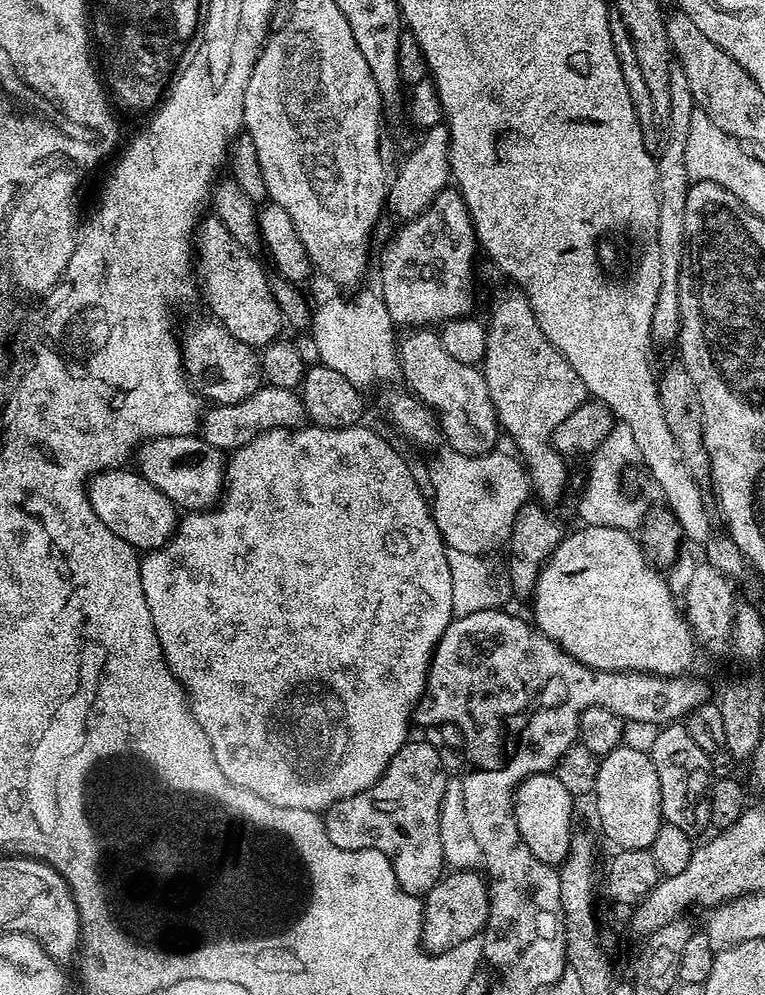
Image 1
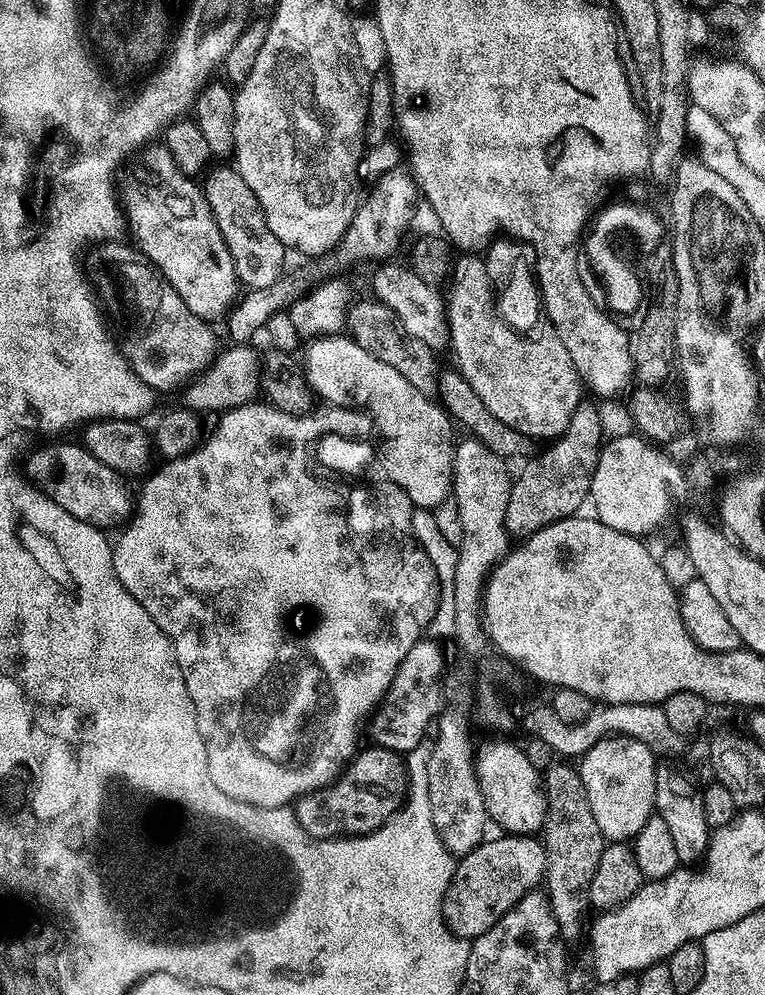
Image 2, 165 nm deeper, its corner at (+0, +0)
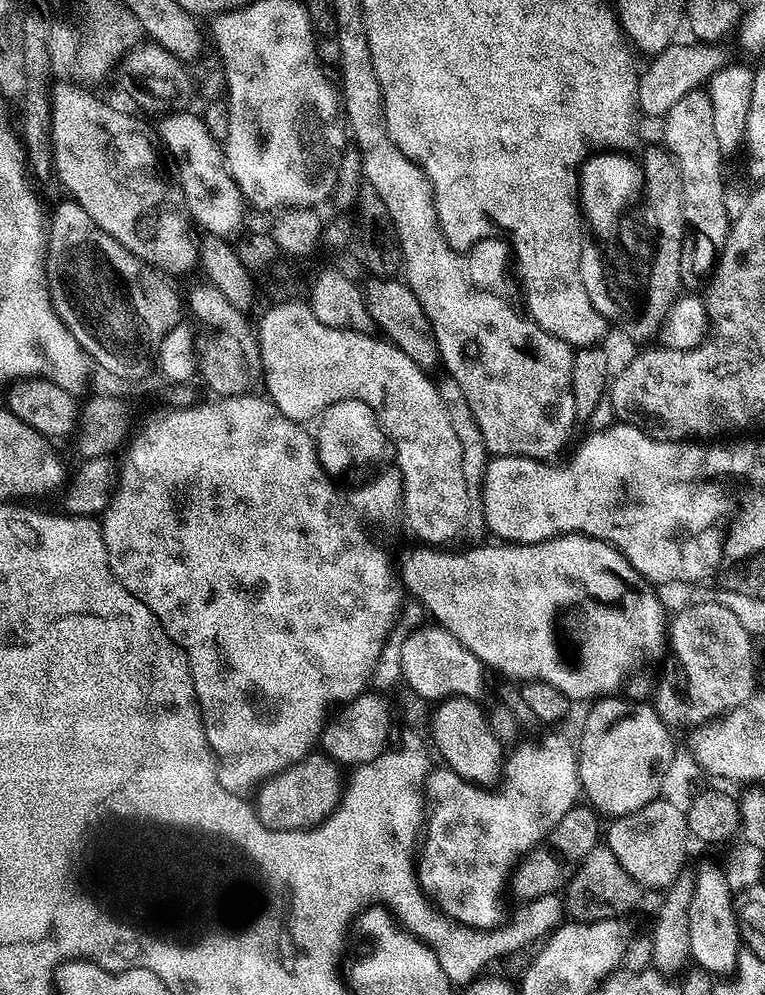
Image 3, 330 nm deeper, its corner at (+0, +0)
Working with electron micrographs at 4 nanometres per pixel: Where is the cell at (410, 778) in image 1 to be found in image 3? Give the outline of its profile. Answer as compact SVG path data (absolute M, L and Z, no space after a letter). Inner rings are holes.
M313 751L301 758L297 764L290 765L286 770L272 776L255 789L256 817L270 830L278 830L279 832L305 832L307 828L318 827L340 805L340 798L346 787L345 773L340 772L343 772L341 765L337 764L336 761L325 756L323 751Z

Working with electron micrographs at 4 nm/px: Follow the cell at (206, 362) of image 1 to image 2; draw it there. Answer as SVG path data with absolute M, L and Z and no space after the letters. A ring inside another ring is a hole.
M120 238L102 240L87 249L88 257L83 257L82 260L86 279L94 289L95 299L103 315L110 321L114 339L132 373L157 393L163 394L176 387L179 389L216 359L218 347L216 348L216 336L212 333L213 325L198 318L198 314L194 314L194 310L190 310L190 306L186 306L186 302L178 298L174 286L170 286L170 282L160 275L160 269L155 264L148 263L147 259L141 258L139 248L131 243L123 244L122 241Z

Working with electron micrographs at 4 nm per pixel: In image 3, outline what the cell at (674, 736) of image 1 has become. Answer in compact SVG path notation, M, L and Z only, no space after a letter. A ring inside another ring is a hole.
M700 864L694 868L694 892L688 907L690 922L690 957L694 964L713 974L731 973L742 950L740 923L736 920L734 891L728 884L725 869L716 864Z

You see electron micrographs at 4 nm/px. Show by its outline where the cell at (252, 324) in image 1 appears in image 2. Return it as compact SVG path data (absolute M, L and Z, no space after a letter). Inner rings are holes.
M156 142L149 150L148 164L148 172L128 172L118 180L127 231L132 231L131 239L148 263L155 264L160 269L160 275L170 282L170 286L174 286L178 298L182 298L182 302L186 302L186 306L190 306L198 318L216 322L220 315L219 320L236 304L236 291L240 292L242 288L236 277L234 258L230 258L230 250L222 238L222 230L218 230L218 222L214 222L214 214L206 202L203 187L193 177L184 175L163 143Z

